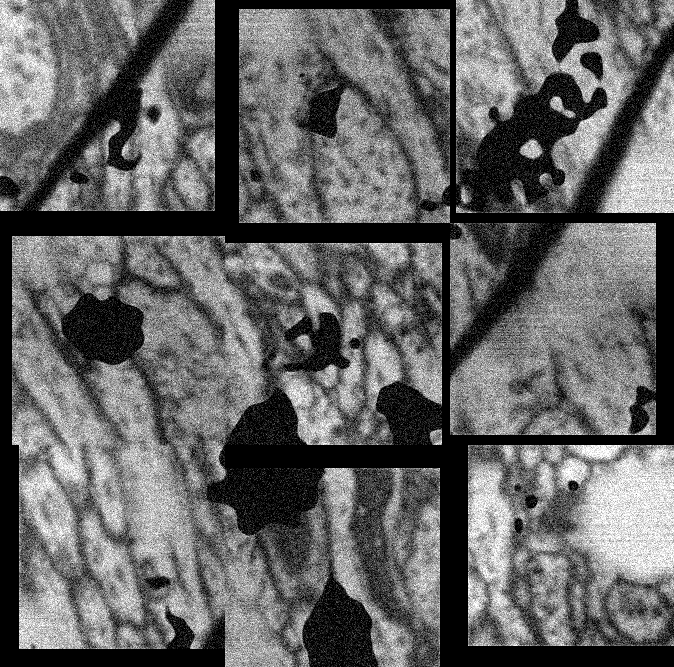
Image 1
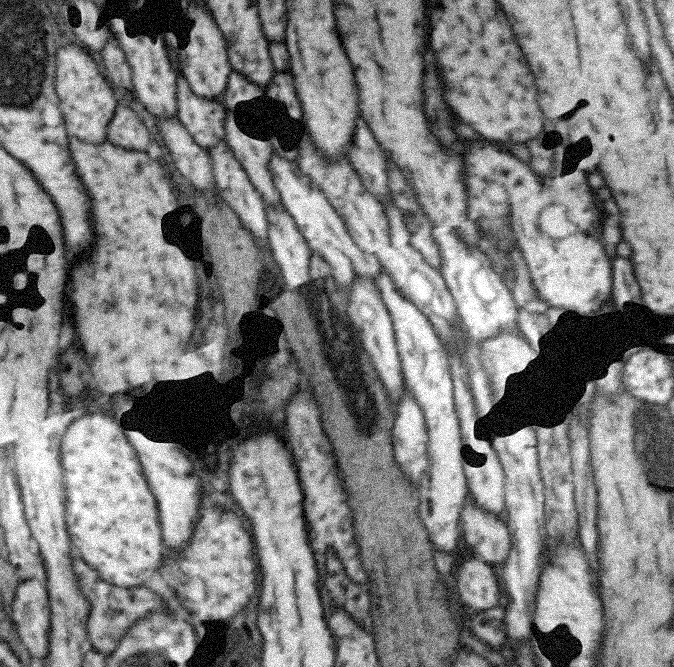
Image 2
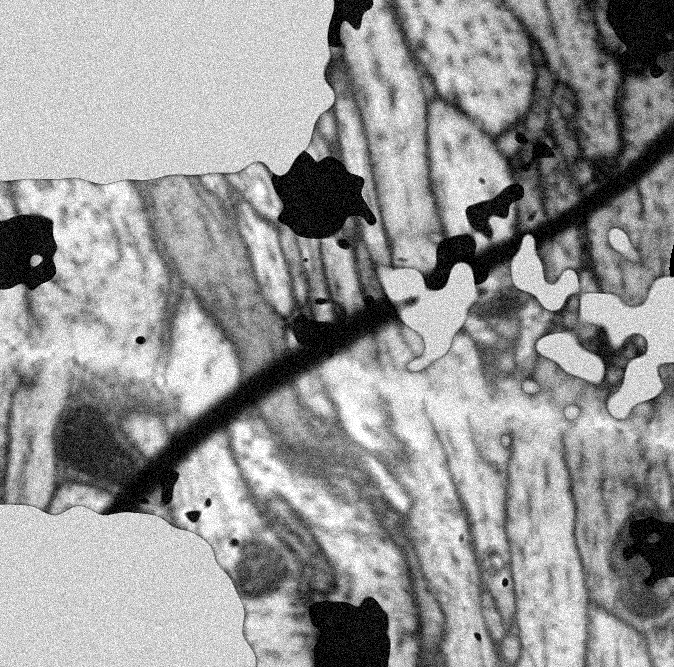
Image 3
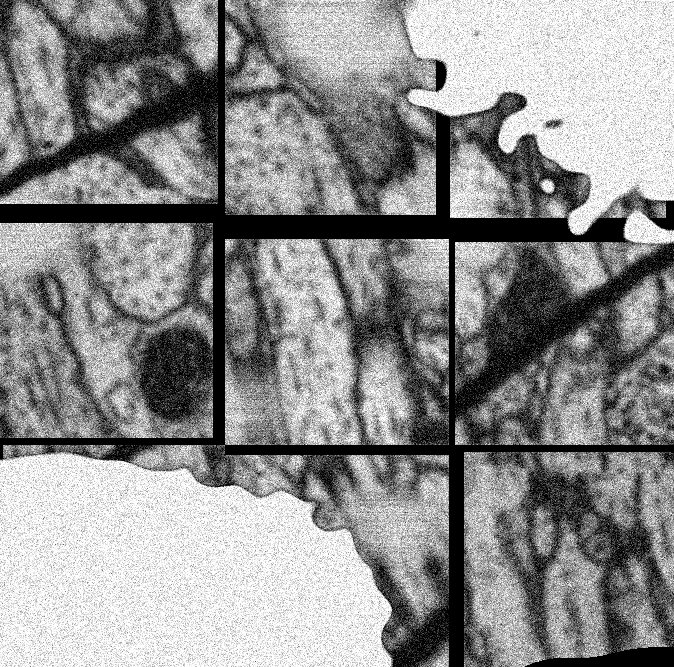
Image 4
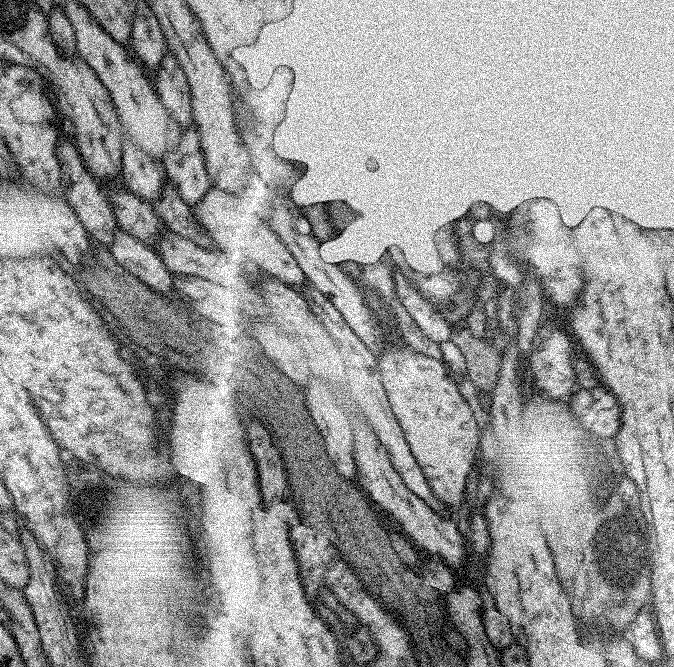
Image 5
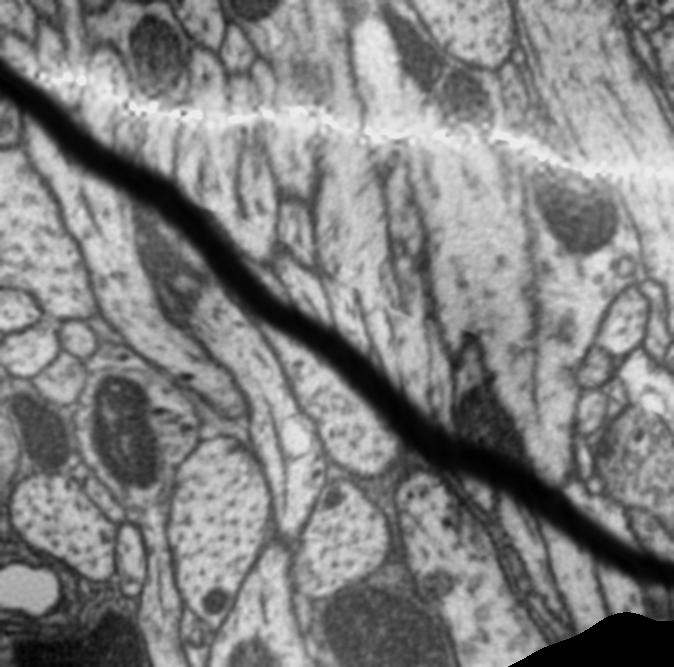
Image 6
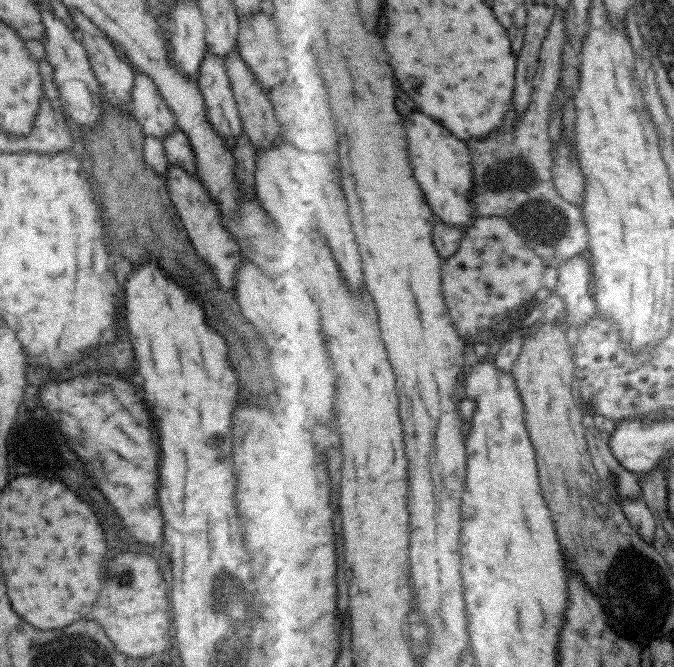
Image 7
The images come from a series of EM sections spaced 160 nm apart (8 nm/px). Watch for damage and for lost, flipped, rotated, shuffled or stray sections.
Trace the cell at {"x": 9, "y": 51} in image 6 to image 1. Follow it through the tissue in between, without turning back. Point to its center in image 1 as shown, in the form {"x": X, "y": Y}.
{"x": 292, "y": 318}

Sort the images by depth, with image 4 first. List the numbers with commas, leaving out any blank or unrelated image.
4, 7, 3, 5, 2, 1, 6

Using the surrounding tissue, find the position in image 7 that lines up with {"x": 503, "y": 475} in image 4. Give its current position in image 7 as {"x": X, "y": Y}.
{"x": 391, "y": 579}

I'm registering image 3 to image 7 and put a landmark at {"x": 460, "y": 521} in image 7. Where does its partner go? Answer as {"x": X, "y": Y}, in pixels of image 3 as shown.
{"x": 509, "y": 494}

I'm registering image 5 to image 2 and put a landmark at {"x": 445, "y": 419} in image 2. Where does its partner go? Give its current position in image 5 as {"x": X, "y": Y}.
{"x": 383, "y": 462}

